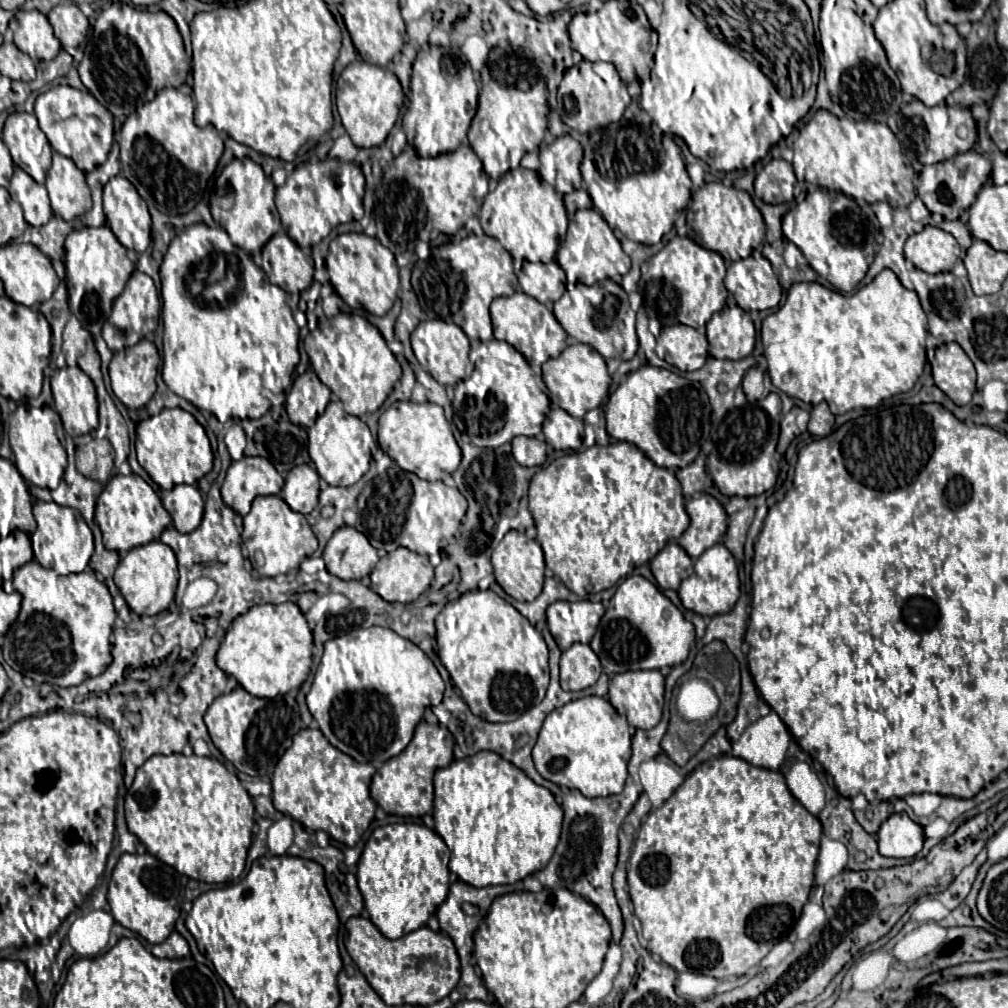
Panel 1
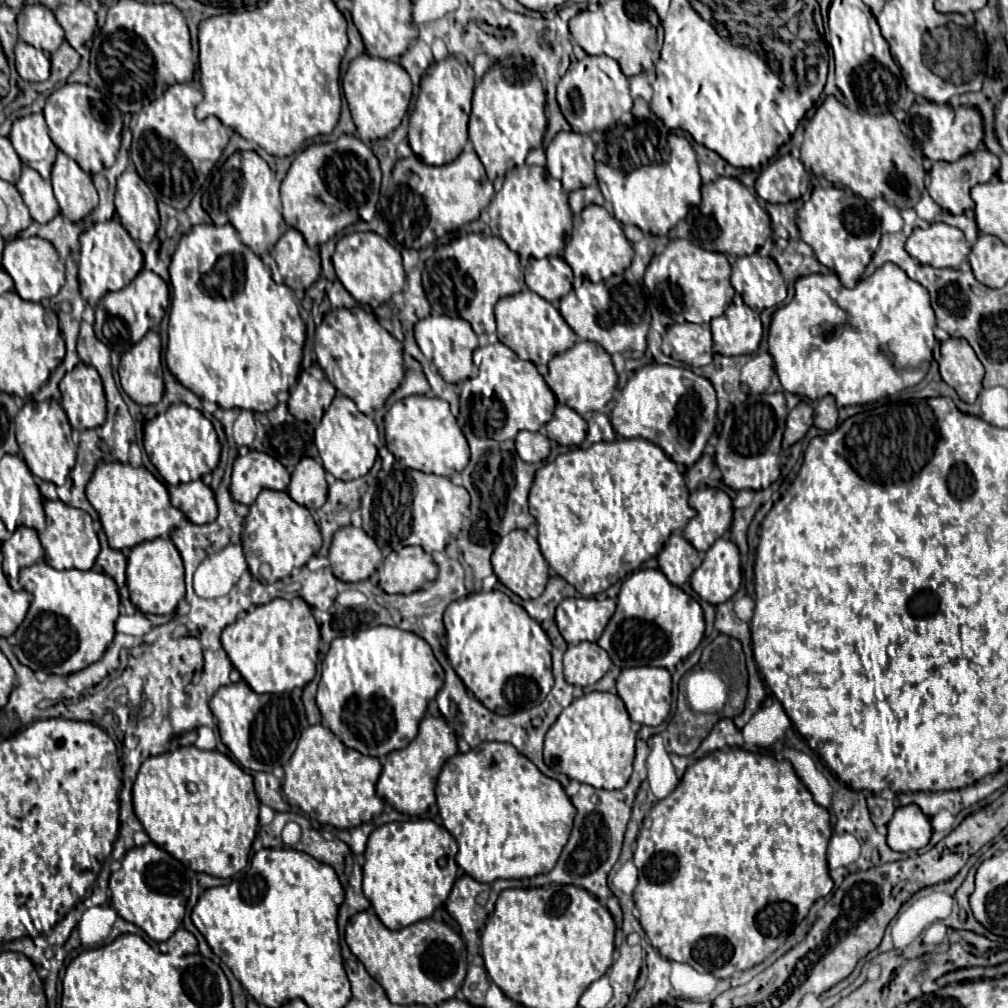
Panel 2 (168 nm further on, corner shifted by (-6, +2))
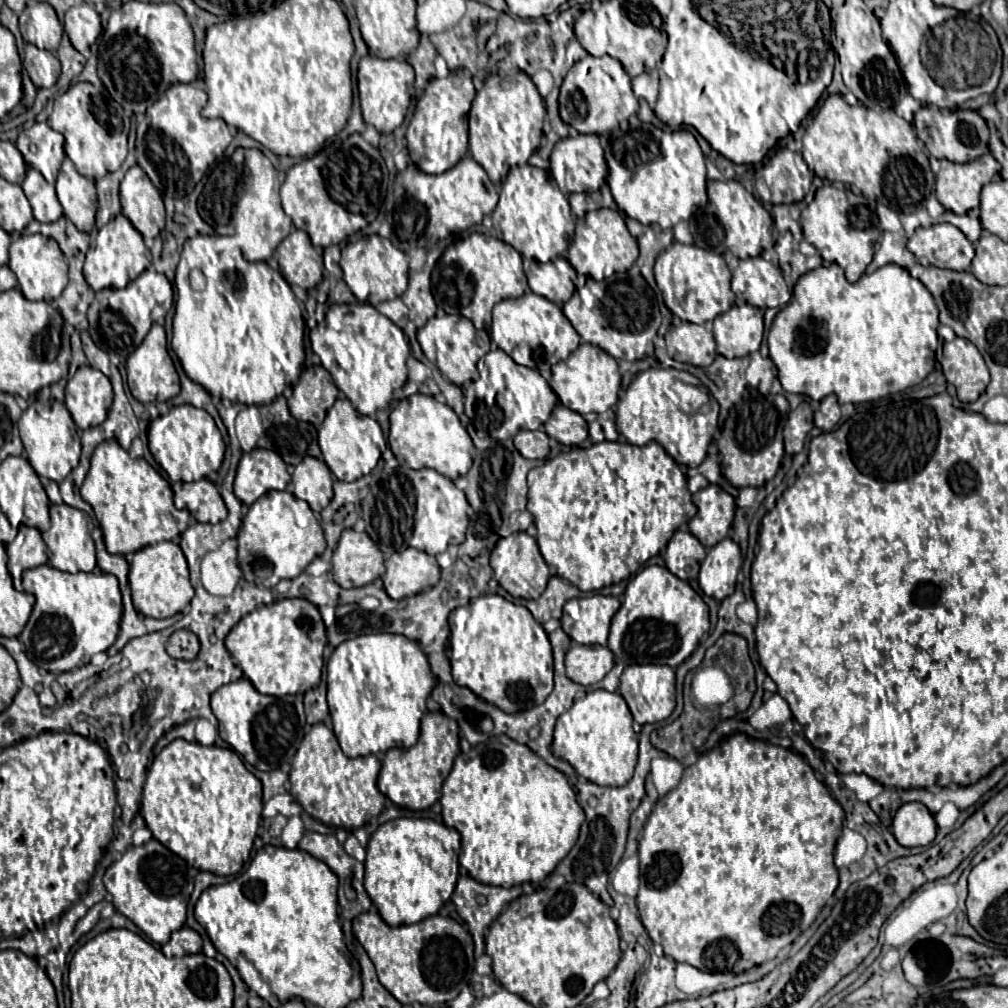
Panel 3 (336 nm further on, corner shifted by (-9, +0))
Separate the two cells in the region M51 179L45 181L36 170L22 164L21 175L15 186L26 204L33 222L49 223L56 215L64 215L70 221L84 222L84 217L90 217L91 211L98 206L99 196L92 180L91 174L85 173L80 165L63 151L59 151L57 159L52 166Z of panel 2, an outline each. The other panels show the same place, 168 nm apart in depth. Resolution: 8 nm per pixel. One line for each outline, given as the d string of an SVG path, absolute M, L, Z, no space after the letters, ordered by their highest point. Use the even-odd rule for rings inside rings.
M59 151L50 175L59 214L74 223L84 222L84 217L88 219L99 203L91 174L85 173L74 159Z
M22 164L21 175L15 186L26 204L33 222L49 223L59 215L59 205L51 181L45 181L36 170Z

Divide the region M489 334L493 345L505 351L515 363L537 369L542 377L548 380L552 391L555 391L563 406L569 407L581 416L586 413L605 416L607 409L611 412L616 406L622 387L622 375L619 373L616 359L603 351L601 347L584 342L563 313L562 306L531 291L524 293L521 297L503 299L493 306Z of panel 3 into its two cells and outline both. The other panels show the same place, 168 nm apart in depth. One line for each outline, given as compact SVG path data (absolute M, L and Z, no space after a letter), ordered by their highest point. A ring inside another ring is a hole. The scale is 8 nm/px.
M531 291L521 297L503 299L493 306L489 334L496 348L505 351L515 363L537 369L546 380L552 375L551 367L567 359L583 342L563 313L562 306Z
M581 342L579 347L572 351L567 359L559 361L551 367L552 375L548 383L557 394L561 404L581 414L597 413L607 415L605 411L613 411L618 398L621 396L622 375L619 373L618 363L614 357L603 351L601 347Z

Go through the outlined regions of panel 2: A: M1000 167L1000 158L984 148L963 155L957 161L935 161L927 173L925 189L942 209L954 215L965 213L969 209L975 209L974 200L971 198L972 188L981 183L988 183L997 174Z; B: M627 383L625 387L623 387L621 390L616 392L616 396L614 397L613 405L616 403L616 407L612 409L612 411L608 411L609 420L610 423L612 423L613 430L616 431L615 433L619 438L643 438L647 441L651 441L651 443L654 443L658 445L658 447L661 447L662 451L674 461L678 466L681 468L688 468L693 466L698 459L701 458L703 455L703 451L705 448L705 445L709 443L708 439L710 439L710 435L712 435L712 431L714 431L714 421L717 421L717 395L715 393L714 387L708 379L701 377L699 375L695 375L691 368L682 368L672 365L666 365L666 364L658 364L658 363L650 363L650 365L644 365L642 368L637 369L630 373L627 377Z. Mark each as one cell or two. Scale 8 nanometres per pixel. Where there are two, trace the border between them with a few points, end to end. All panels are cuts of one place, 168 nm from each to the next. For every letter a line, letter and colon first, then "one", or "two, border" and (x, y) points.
A: one
B: one

